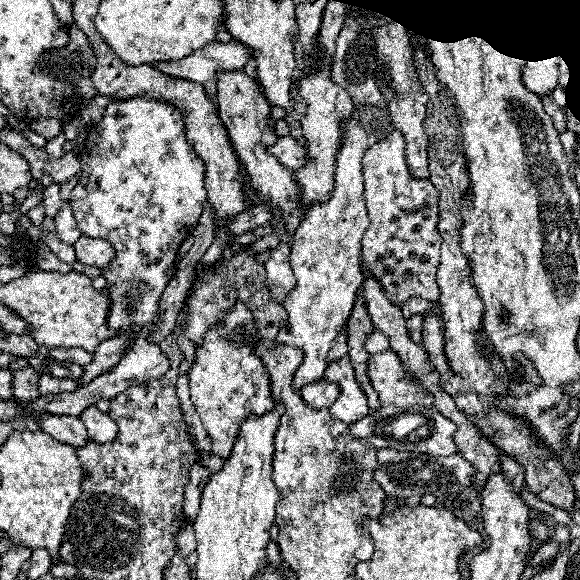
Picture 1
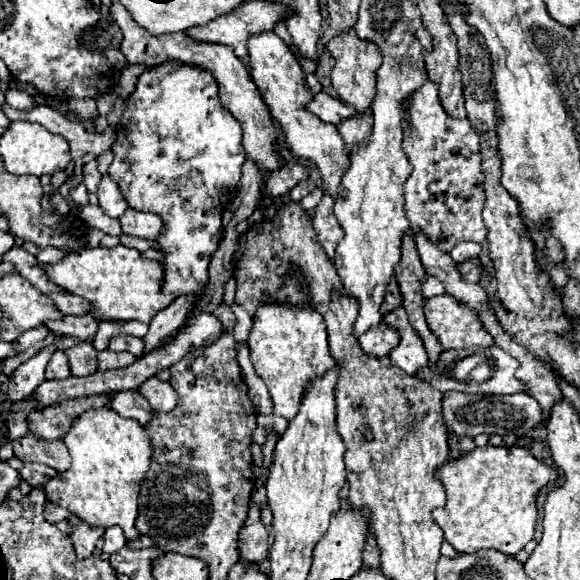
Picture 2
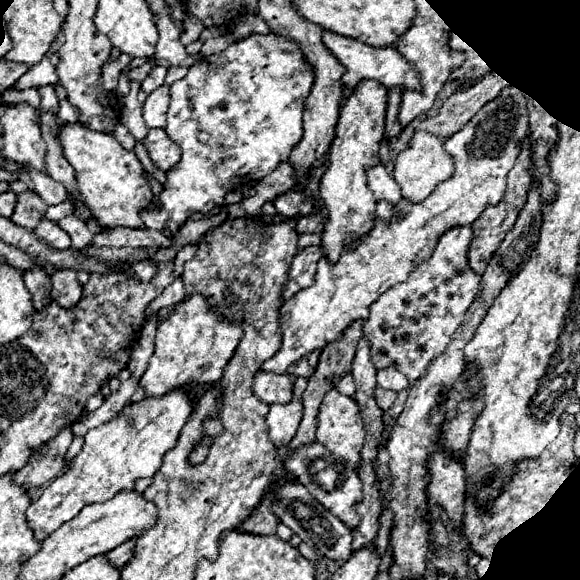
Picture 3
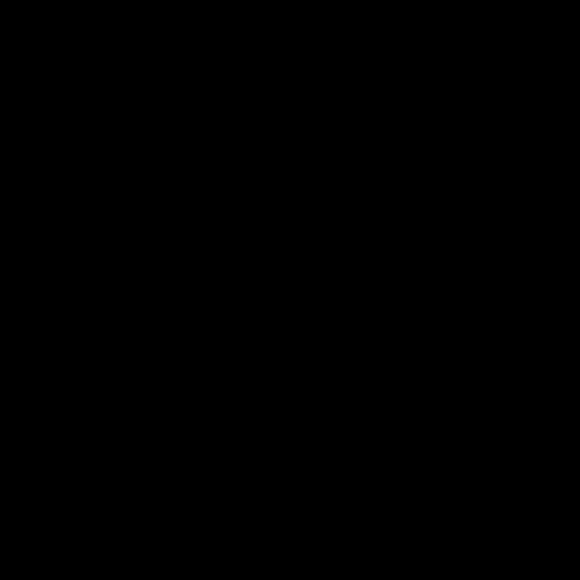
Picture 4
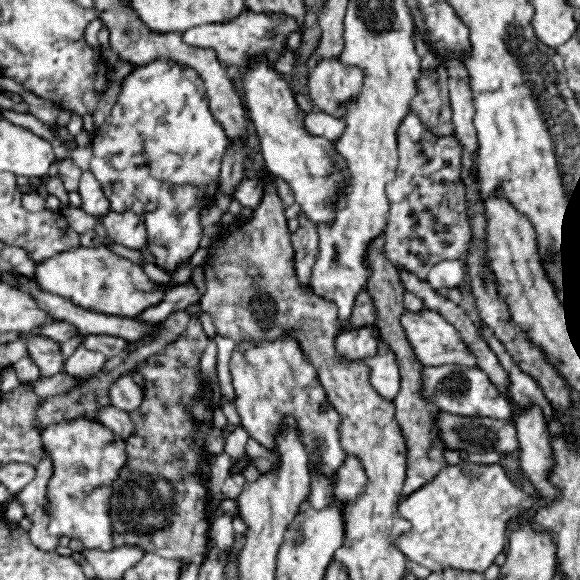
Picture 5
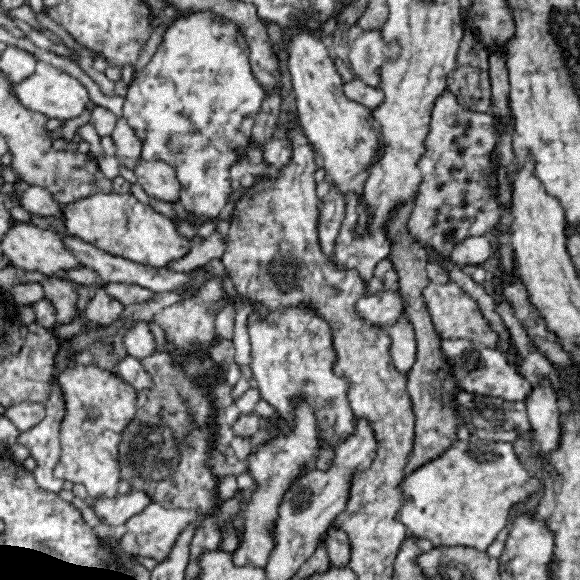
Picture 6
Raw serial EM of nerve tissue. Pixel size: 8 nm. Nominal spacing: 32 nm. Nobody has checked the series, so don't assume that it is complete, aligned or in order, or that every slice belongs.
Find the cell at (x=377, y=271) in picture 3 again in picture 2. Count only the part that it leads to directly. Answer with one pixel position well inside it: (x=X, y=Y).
(x=372, y=212)

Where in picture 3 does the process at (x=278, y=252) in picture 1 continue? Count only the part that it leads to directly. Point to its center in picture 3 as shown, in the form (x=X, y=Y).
(x=302, y=274)

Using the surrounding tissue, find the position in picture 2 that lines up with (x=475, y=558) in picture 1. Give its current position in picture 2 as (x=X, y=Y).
(x=547, y=492)

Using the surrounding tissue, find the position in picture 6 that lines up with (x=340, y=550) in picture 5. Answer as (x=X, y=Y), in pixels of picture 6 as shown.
(x=341, y=516)

